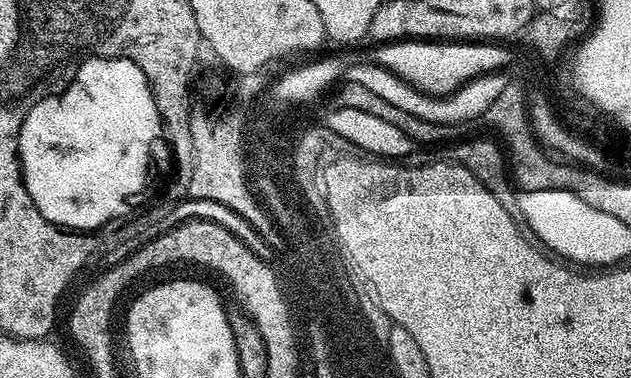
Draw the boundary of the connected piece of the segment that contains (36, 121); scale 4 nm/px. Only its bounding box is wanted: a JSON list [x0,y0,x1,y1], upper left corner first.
[20,58,162,232]

